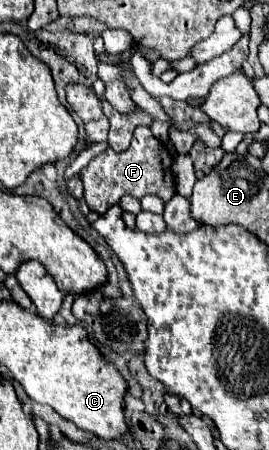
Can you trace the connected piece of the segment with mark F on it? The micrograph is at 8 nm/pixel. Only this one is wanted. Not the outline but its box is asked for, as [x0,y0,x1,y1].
[81,126,175,214]

